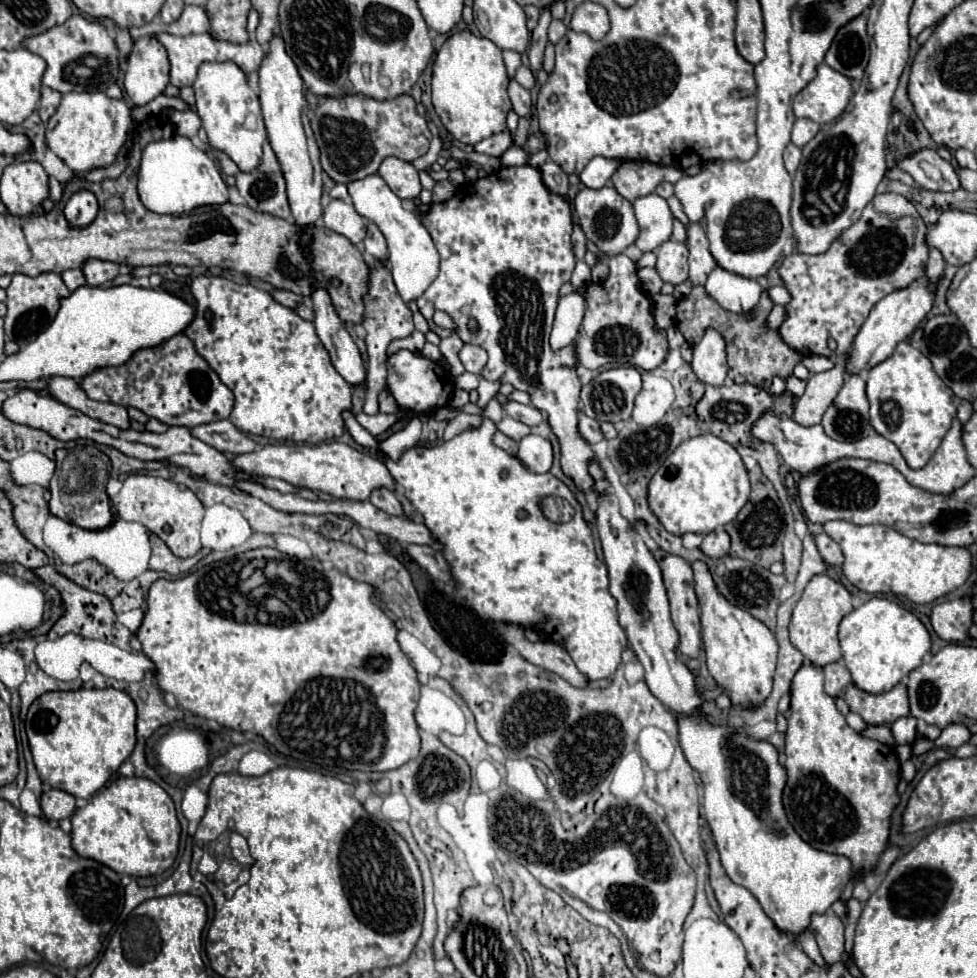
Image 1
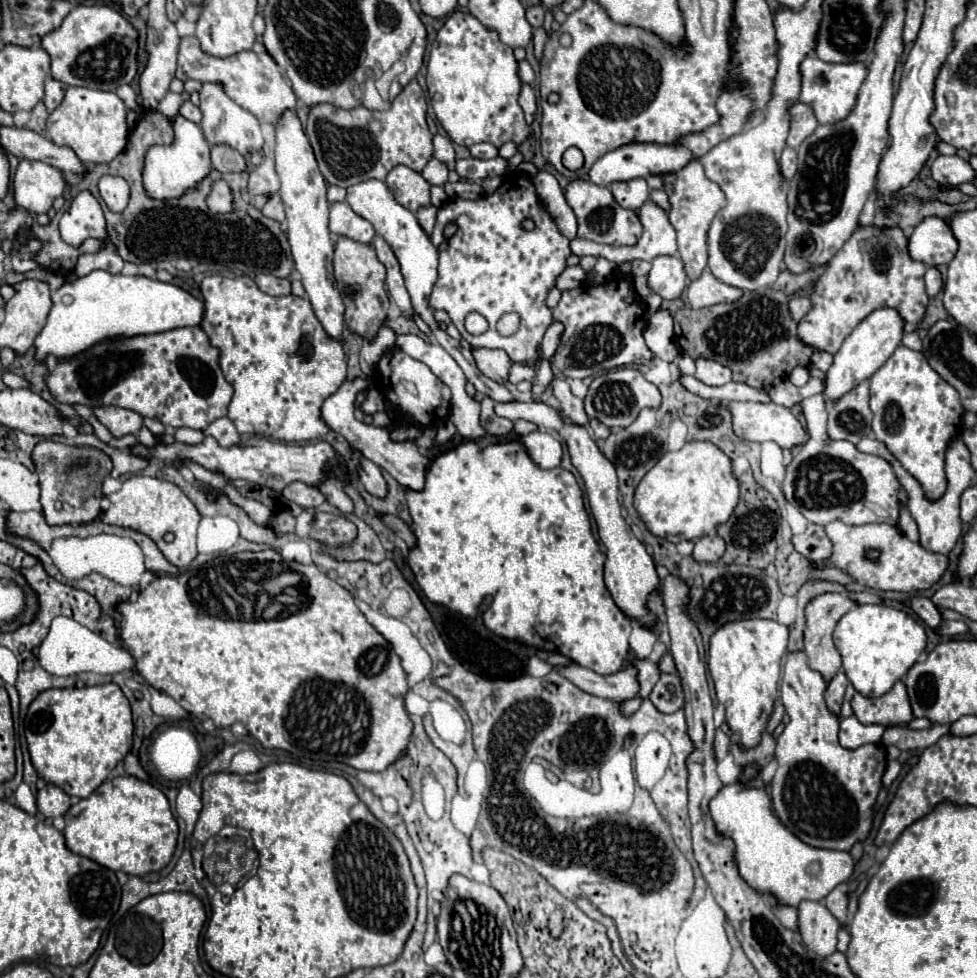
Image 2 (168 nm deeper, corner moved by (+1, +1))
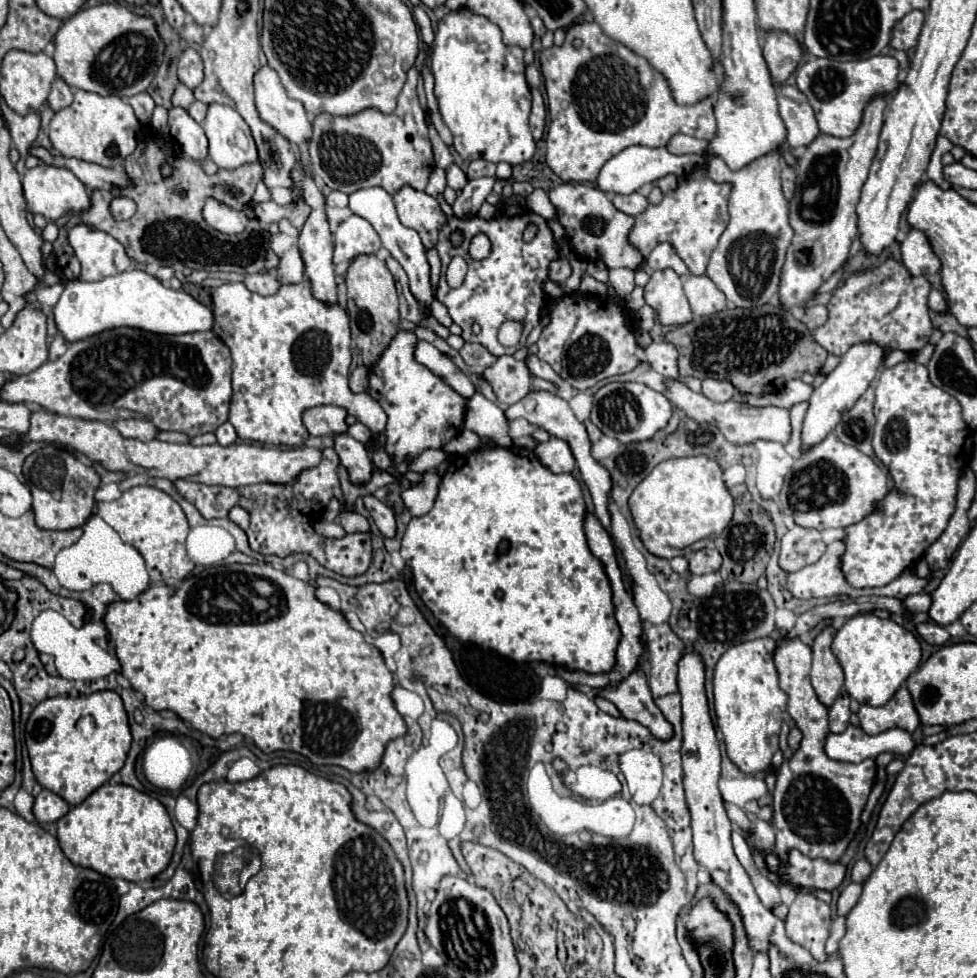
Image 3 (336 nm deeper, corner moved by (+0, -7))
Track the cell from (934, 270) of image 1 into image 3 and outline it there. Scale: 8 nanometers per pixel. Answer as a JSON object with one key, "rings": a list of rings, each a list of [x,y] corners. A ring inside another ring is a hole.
{"rings":[[[931,290],[929,294],[929,308],[935,310],[935,312],[943,312],[947,308],[947,302],[945,302],[945,296],[939,292],[939,290]]]}

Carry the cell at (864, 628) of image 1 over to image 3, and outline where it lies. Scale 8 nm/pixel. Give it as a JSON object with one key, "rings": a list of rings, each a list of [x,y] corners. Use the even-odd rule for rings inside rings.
{"rings":[[[857,614],[849,618],[833,638],[833,654],[845,672],[845,690],[859,704],[883,706],[899,690],[919,666],[921,644],[913,632],[893,620],[877,618],[875,614]]]}

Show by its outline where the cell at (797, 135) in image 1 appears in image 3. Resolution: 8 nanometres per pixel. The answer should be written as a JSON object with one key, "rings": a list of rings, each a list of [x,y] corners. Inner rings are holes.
{"rings":[[[783,84],[777,88],[777,102],[787,128],[787,144],[791,148],[811,144],[813,138],[819,136],[819,126],[805,94],[801,94],[795,86]]]}

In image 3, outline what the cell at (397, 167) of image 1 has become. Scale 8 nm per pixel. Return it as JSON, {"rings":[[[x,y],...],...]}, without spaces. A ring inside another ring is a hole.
{"rings":[[[403,186],[401,190],[397,190],[393,194],[393,200],[395,200],[399,220],[405,226],[417,230],[427,248],[435,246],[437,234],[447,220],[437,200],[427,192],[419,192],[411,186]]]}

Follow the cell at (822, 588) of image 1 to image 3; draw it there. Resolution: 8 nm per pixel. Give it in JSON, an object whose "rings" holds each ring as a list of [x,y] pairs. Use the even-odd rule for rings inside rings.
{"rings":[[[827,626],[813,642],[813,668],[811,668],[811,684],[817,692],[817,698],[831,706],[837,694],[843,688],[843,668],[835,654],[831,652],[831,640],[833,640],[833,626]]]}

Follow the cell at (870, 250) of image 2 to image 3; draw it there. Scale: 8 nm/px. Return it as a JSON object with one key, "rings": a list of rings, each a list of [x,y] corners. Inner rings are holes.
{"rings":[[[893,258],[877,268],[853,272],[833,292],[827,304],[829,318],[813,330],[813,338],[833,356],[843,356],[855,342],[877,342],[891,350],[913,354],[929,342],[933,332],[927,306],[929,290],[931,284],[925,276],[911,276],[905,266]]]}

